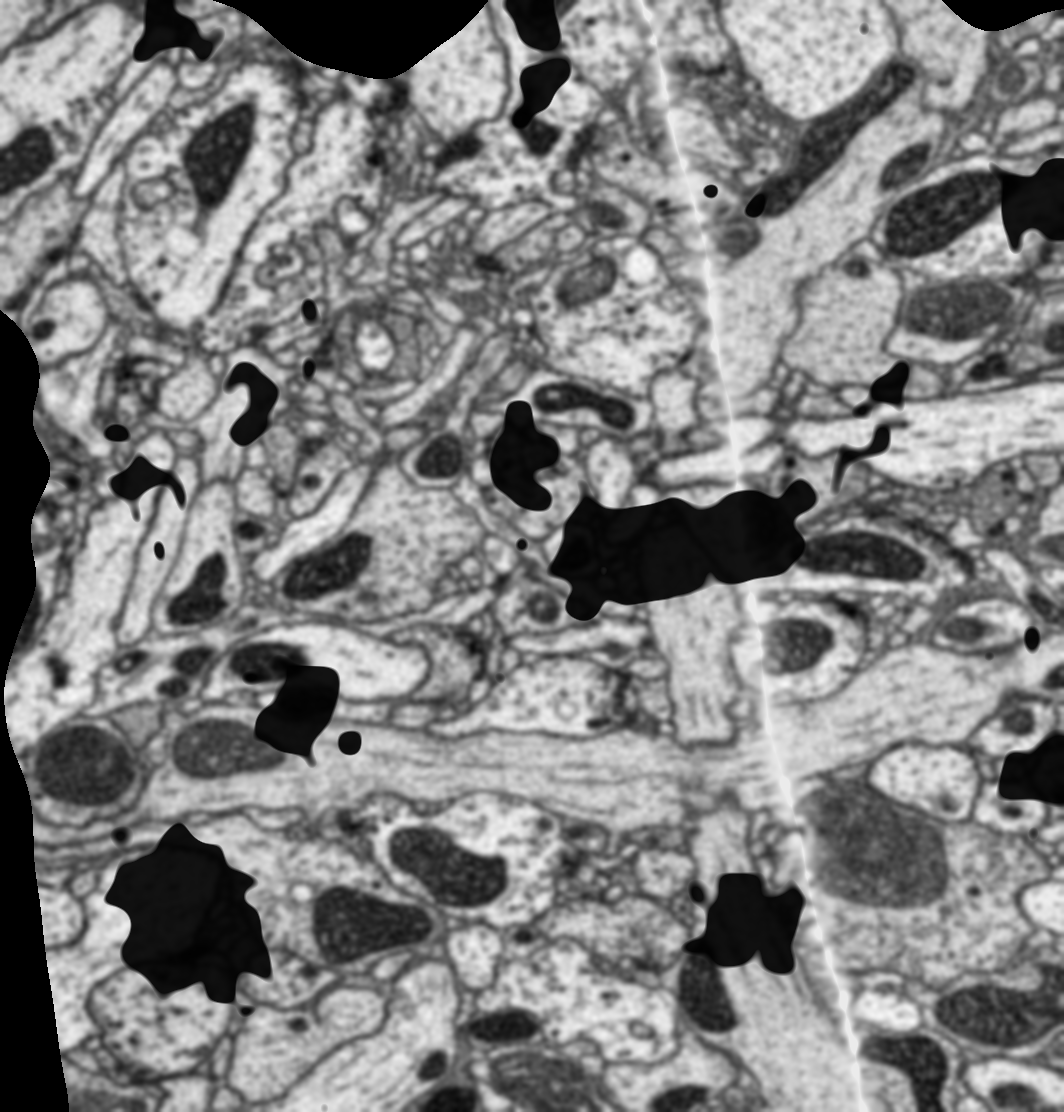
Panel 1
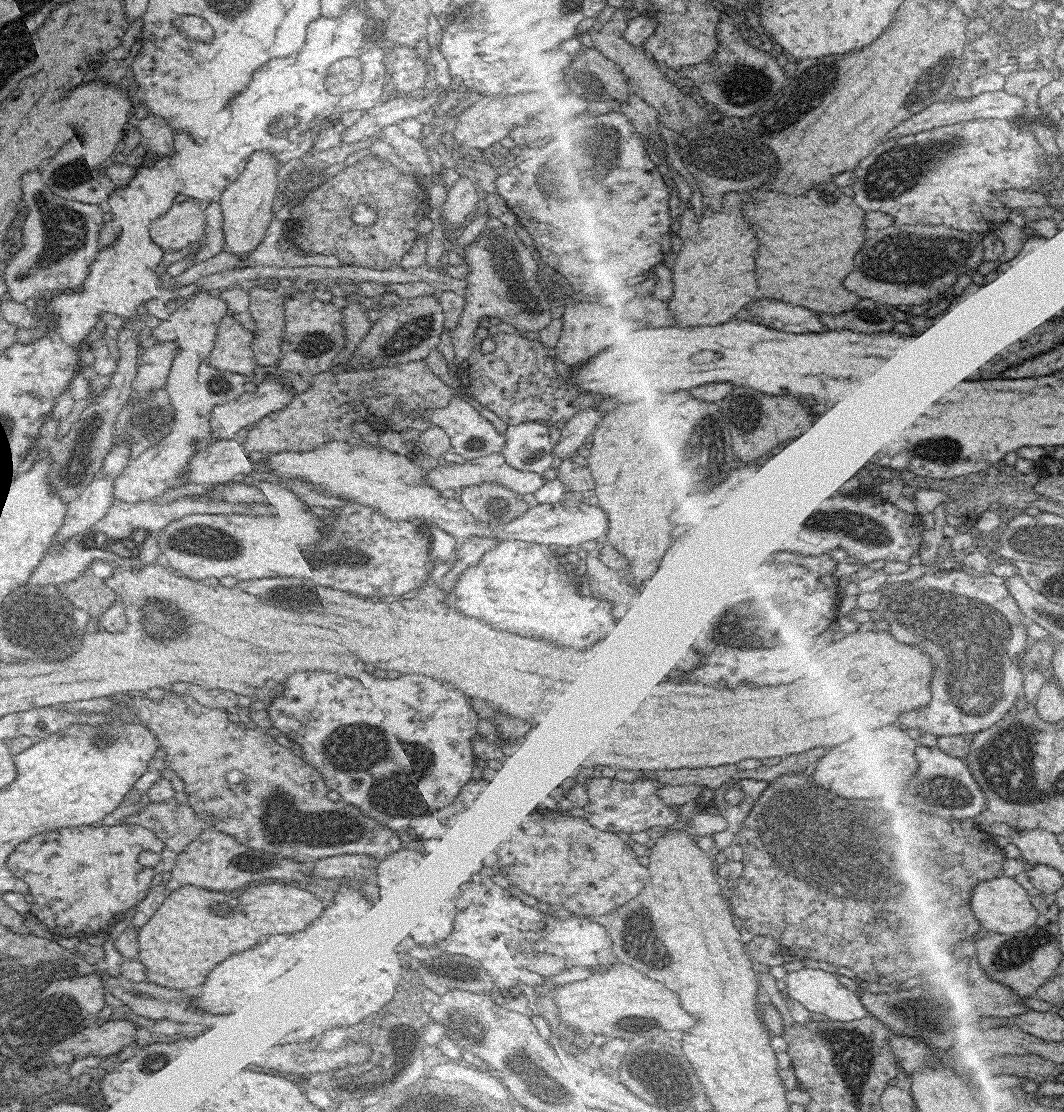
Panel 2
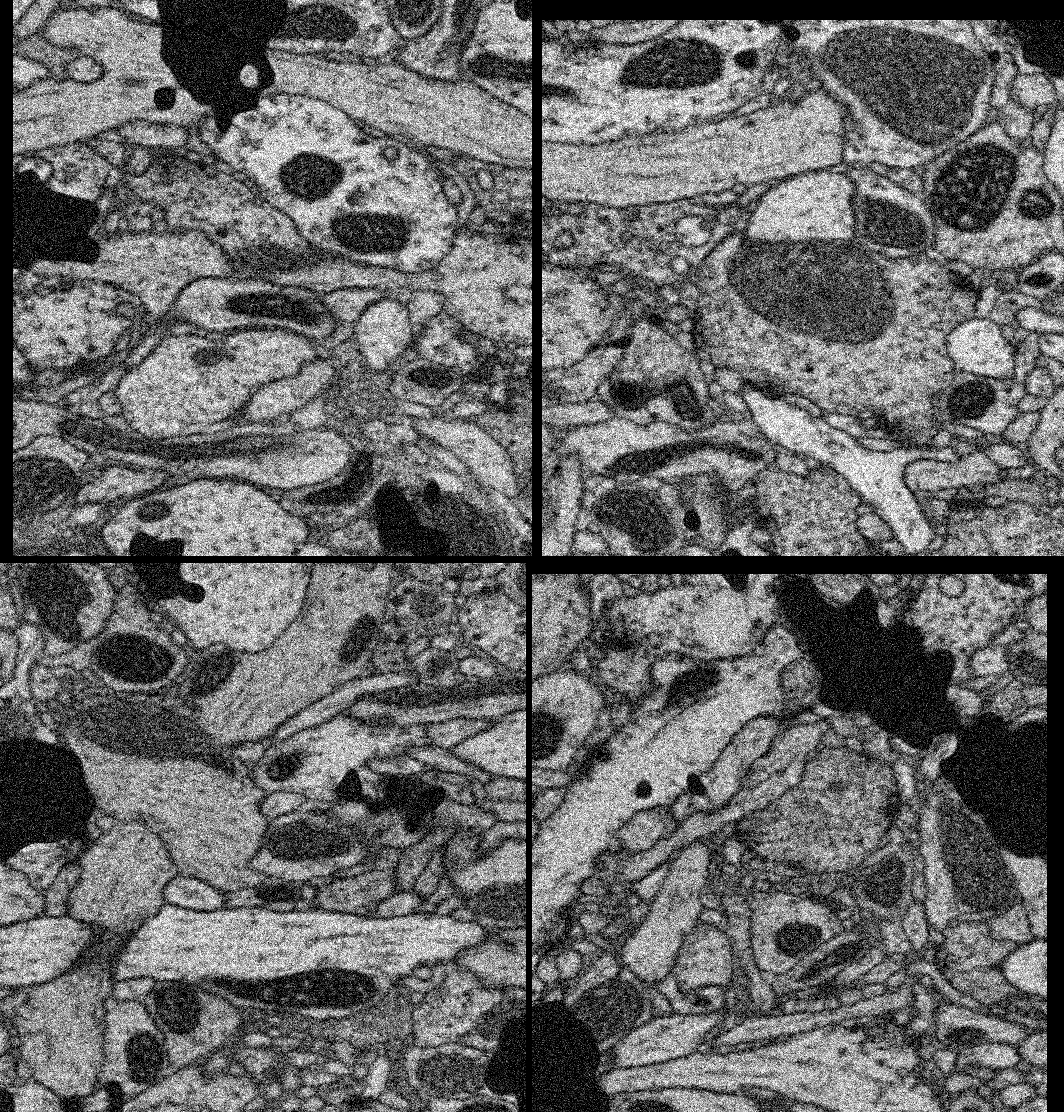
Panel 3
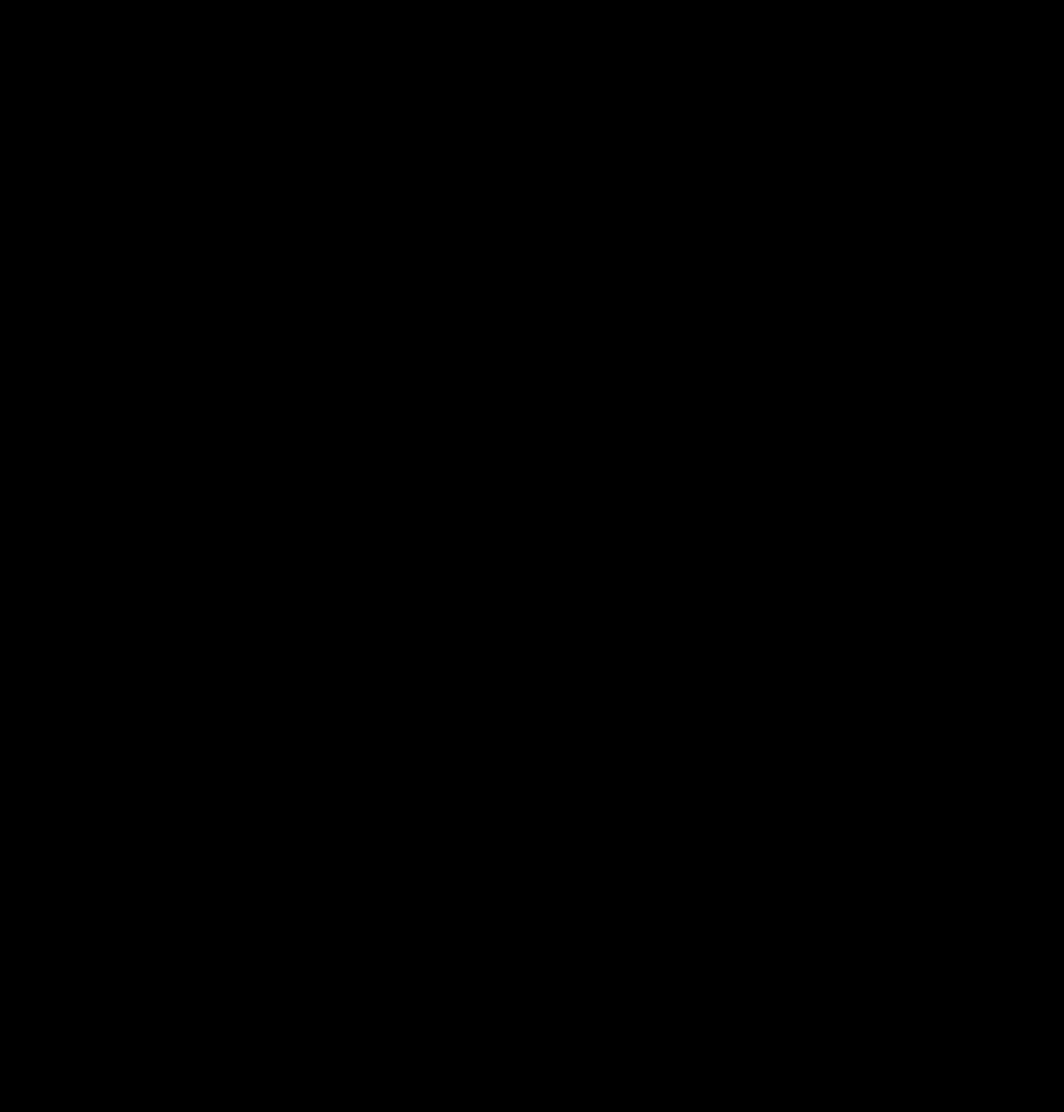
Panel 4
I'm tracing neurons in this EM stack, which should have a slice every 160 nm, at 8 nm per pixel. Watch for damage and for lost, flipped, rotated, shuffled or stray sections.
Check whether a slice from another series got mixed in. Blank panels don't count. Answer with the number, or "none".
none

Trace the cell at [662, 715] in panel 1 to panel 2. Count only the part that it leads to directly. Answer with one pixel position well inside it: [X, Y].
[605, 583]

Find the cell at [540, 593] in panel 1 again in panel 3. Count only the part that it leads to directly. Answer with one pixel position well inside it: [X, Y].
[437, 55]

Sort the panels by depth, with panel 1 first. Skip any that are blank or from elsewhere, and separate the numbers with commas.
1, 2, 3

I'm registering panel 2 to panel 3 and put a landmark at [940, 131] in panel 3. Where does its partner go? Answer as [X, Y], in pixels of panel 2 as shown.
[976, 690]

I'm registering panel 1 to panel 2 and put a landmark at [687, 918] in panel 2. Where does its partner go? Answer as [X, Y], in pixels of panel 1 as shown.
[747, 975]

